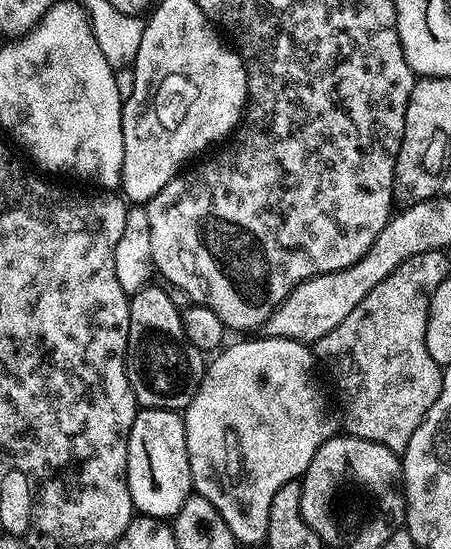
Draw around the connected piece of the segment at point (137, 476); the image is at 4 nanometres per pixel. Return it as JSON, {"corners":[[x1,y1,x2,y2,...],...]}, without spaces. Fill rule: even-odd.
{"corners":[[141,408,136,414,134,423,130,427,128,436,128,490,132,496,132,504,145,517,158,517,161,519,171,519,176,516,177,511,186,503,188,497,193,496,192,476,190,475,190,455,186,451,186,431,184,430,183,416,175,409,146,409]]}

